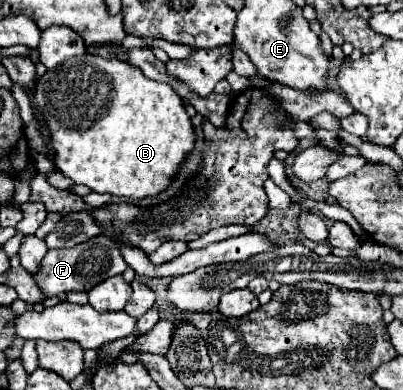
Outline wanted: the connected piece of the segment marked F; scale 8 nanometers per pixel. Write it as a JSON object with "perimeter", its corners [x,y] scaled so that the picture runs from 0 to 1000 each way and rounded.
{"perimeter":[[[258,603],[228,608],[213,623],[199,623],[174,638],[124,638],[114,659],[104,664],[99,695],[89,700],[89,726],[109,746],[109,756],[134,762],[149,751],[174,751],[174,746],[223,746],[243,726],[263,721],[268,710],[303,705],[313,690],[313,669],[298,654],[293,628],[278,613],[263,613]]]}

